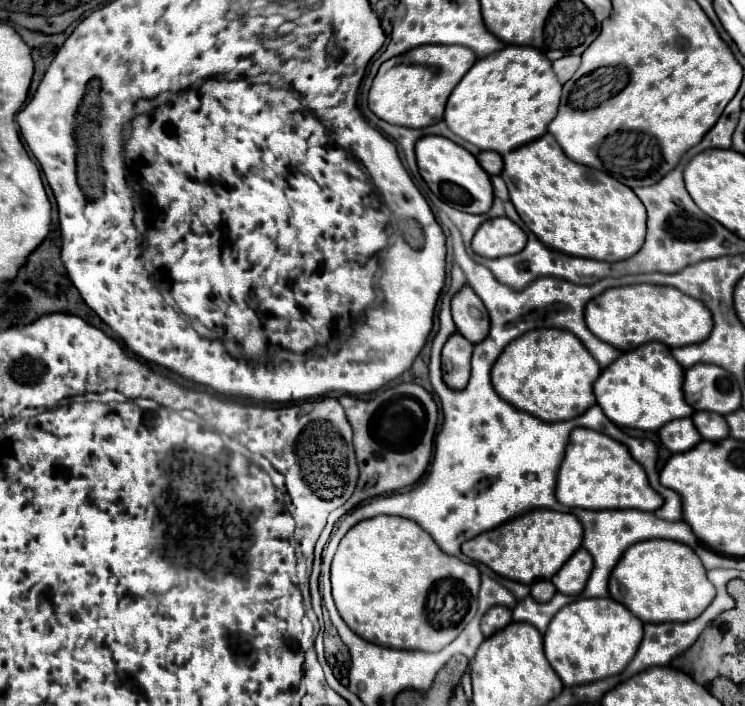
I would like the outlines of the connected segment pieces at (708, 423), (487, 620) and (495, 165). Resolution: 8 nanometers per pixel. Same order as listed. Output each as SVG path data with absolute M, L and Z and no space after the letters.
M694 413L692 421L706 441L720 441L728 437L728 423L718 413Z
M492 607L488 613L482 617L482 633L484 637L494 635L496 631L504 629L512 621L512 613L506 607Z
M480 151L478 155L478 163L482 165L482 169L488 173L488 175L500 175L502 171L502 157L494 151Z

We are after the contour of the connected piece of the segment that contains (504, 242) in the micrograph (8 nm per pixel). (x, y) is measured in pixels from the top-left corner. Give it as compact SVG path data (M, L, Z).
M508 217L488 219L476 231L472 239L474 253L482 257L504 257L520 253L526 245L526 233Z

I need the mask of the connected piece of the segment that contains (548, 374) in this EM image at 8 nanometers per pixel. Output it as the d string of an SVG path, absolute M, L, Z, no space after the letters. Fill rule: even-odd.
M534 329L512 341L492 367L496 393L520 411L542 421L568 421L596 405L592 385L600 375L596 359L580 345L580 339L562 329Z

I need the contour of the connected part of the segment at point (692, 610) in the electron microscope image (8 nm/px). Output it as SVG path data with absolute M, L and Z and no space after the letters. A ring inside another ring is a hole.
M640 541L626 549L624 557L618 561L609 580L609 592L614 601L620 601L640 617L642 623L664 623L664 621L692 621L704 613L704 609L712 603L716 591L714 585L706 577L704 565L700 565L698 555L688 549L688 545L680 545L674 541Z

